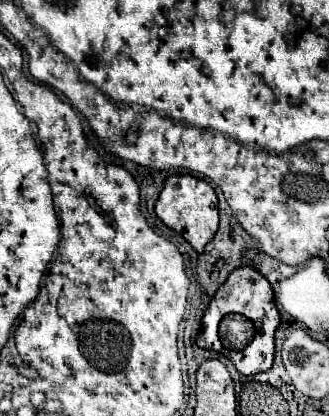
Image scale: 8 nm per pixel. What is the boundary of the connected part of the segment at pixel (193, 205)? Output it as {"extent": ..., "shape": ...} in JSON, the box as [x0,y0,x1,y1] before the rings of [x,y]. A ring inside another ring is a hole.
{"extent":[155,174,219,252],"shape":[[[173,174],[165,180],[163,190],[155,202],[155,214],[165,226],[179,232],[197,252],[203,252],[205,244],[211,242],[219,226],[215,190],[205,180],[199,180],[191,174]]]}

